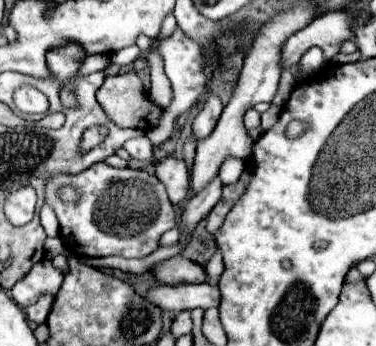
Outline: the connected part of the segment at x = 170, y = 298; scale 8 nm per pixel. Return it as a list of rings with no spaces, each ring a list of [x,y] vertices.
[[[179,284],[179,286],[155,286],[149,288],[143,298],[161,310],[181,312],[193,308],[215,308],[219,304],[219,288],[209,284]]]

